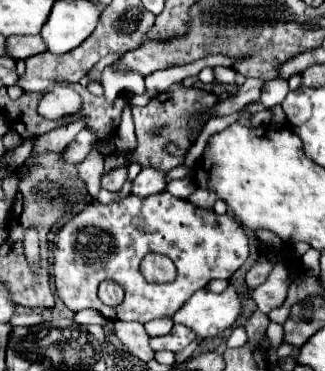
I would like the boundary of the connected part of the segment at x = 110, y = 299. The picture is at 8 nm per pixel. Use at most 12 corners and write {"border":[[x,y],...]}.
{"border":[[103,281],[98,296],[109,306],[124,299],[124,289],[114,281]]}

